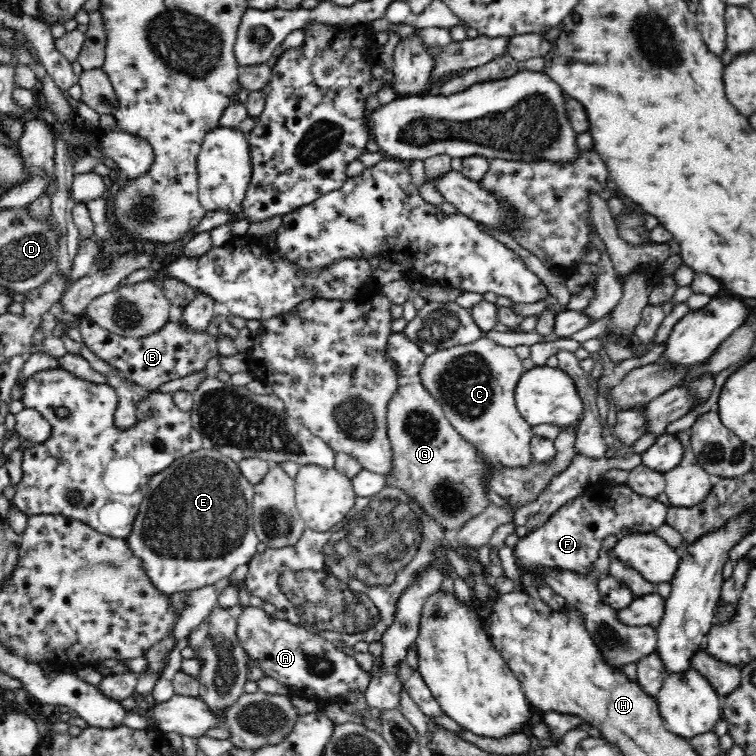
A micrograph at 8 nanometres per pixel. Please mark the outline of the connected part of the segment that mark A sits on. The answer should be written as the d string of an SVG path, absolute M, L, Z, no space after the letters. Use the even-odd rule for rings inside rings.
M241 606L241 613L237 620L236 635L240 639L240 645L252 659L265 676L274 679L279 684L276 694L288 696L294 704L294 698L314 700L316 706L318 698L327 699L331 697L341 698L344 693L354 689L365 690L369 681L369 673L362 669L363 663L354 661L353 657L346 656L336 645L321 637L321 633L314 631L307 625L295 625L292 621L282 620L276 615L270 615L258 606Z

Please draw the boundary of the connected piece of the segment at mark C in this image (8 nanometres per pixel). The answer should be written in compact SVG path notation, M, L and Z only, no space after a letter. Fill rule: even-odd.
M483 336L472 344L442 349L427 356L420 370L420 377L430 395L441 406L450 425L464 441L472 445L472 449L480 457L504 468L526 468L534 463L530 449L533 431L518 413L514 399L516 384L524 371L523 360L516 354L514 347L497 344Z

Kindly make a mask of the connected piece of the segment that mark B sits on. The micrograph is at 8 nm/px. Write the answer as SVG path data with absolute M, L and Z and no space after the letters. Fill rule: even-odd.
M88 316L79 318L78 329L82 340L96 356L110 366L122 370L147 392L156 391L167 382L182 379L192 372L202 370L206 362L217 354L214 335L207 329L192 329L182 317L168 319L157 331L140 338L120 336L95 323Z

